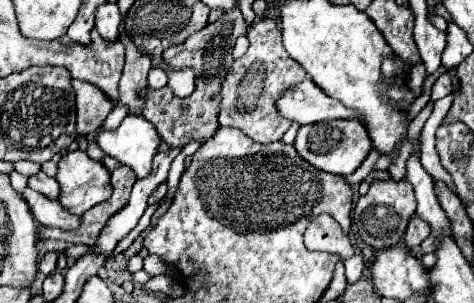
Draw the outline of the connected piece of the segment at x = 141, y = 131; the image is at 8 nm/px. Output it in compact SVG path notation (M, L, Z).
M127 115L117 129L99 129L97 145L105 155L131 167L141 179L147 175L147 171L151 171L151 161L161 141L155 127L145 117Z

